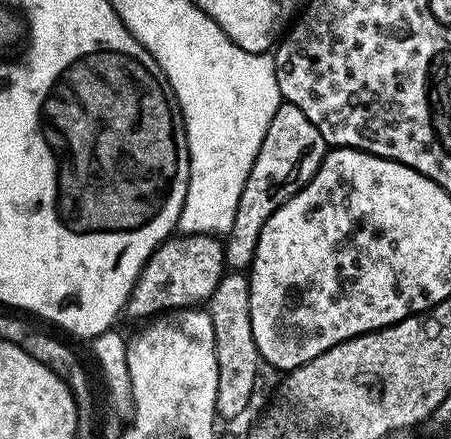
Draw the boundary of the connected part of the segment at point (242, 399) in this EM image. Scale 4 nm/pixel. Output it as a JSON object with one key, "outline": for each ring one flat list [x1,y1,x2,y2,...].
{"outline":[[225,273,208,300,206,310,214,325,214,345,218,361,216,414,221,420,236,419,247,409,248,402,256,391,256,374,262,368,262,360,254,341,254,329,250,325,247,278,240,273]]}

